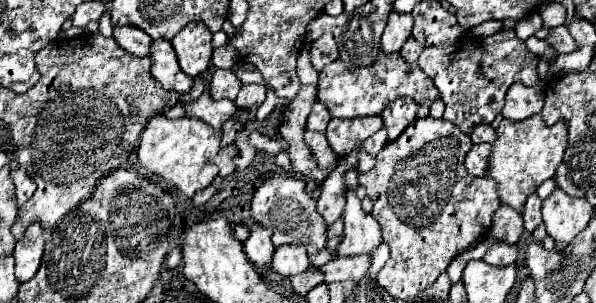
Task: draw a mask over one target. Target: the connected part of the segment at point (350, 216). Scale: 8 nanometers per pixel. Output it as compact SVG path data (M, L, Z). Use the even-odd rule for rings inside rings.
M348 192L348 202L342 218L344 218L344 240L340 242L338 250L334 254L322 250L322 254L318 254L316 258L310 258L312 266L322 266L330 258L340 256L360 256L360 254L372 256L374 250L382 244L378 222L372 218L372 214L366 214L360 208L360 200L356 198L354 192Z

